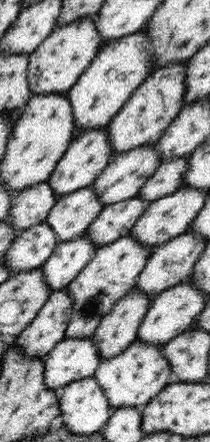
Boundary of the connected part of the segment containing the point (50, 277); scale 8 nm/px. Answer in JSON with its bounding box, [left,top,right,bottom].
[43,232,98,291]

